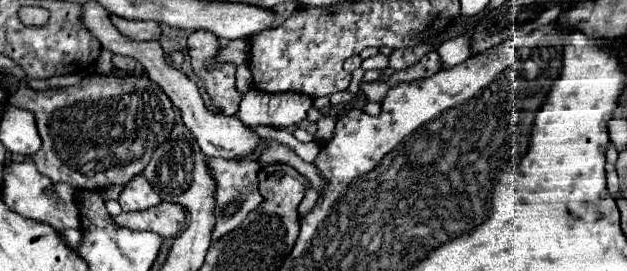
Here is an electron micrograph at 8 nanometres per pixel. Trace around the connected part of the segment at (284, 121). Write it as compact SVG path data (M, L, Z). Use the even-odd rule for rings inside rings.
M250 89L240 103L238 119L246 127L270 125L270 127L290 127L306 119L308 109L314 105L310 95L302 93L264 93Z

